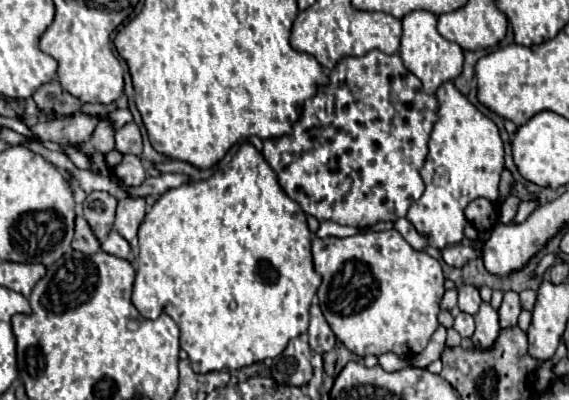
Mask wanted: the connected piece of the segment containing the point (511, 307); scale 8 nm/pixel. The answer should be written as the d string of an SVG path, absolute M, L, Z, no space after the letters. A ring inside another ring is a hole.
M504 292L504 300L502 300L502 306L498 310L498 314L500 314L500 326L502 328L516 326L520 312L522 312L522 306L520 306L518 292Z

